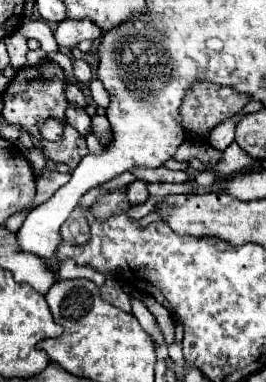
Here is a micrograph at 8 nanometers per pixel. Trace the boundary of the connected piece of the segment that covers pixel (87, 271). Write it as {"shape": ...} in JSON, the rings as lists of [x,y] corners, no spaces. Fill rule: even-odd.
{"shape":[[[64,259],[58,269],[62,271],[62,279],[88,279],[88,281],[96,283],[98,287],[104,285],[104,275],[88,265],[78,265],[70,259]]]}

